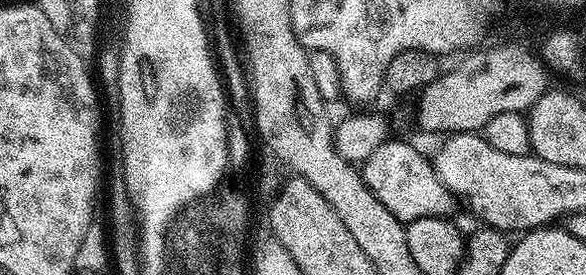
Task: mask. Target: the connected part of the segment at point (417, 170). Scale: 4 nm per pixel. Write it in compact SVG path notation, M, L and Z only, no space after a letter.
M393 137L379 145L363 162L360 173L370 193L380 203L387 205L387 209L391 209L391 213L395 213L395 217L404 224L419 217L452 216L454 195L441 184L432 162L401 139Z

